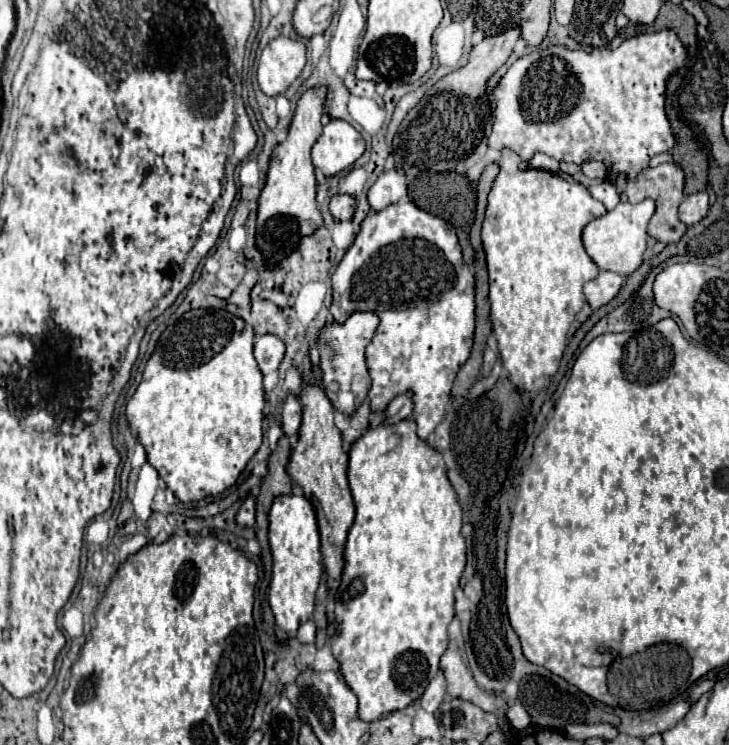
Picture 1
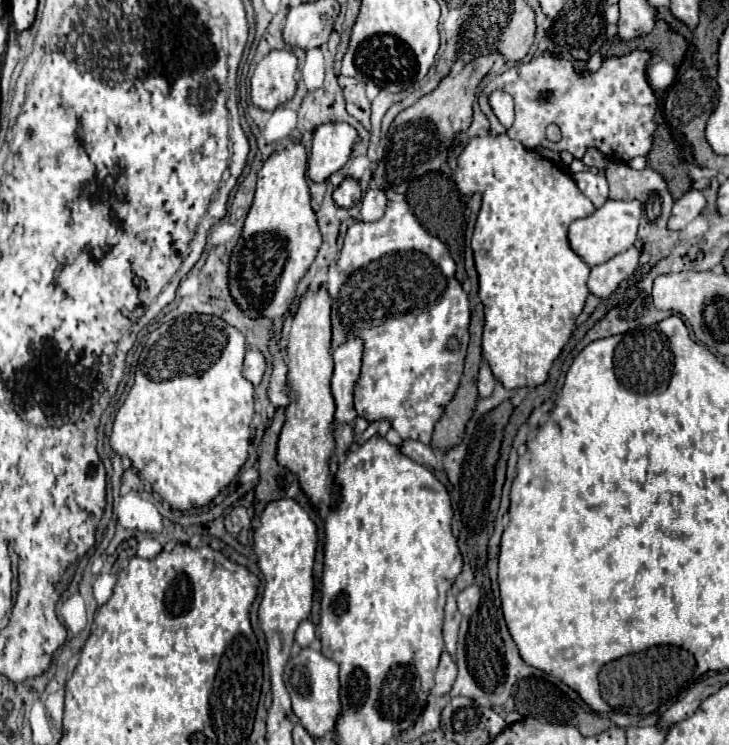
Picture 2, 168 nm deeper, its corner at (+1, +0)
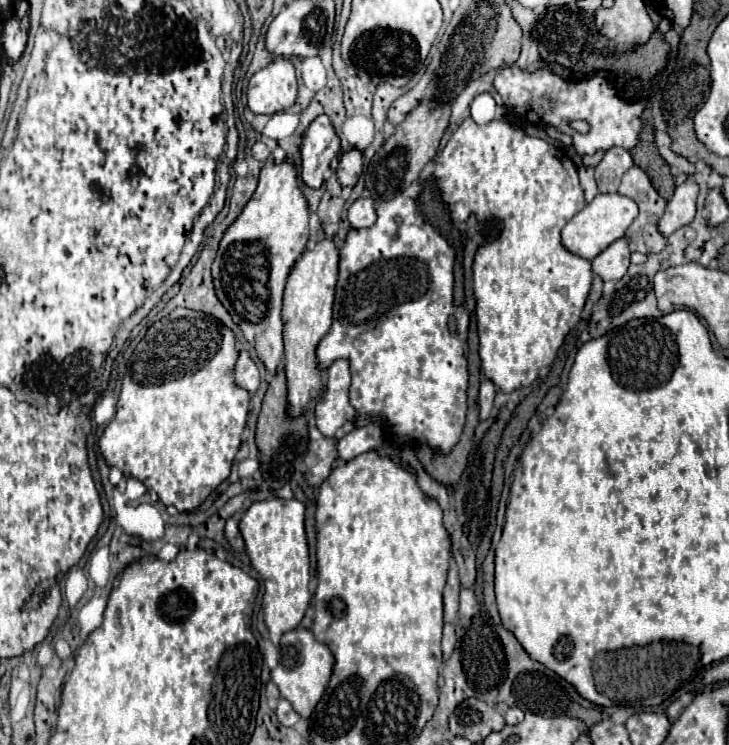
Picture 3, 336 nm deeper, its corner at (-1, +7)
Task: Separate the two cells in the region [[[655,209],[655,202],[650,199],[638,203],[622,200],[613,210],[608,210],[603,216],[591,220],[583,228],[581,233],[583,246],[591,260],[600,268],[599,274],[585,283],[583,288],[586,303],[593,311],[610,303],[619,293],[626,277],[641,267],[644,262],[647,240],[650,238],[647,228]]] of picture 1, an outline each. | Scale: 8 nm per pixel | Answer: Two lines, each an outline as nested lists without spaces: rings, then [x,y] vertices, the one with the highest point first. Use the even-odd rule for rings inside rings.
[[[650,199],[638,203],[622,200],[613,210],[608,210],[603,216],[585,225],[581,233],[583,246],[600,270],[617,272],[623,277],[629,277],[632,272],[636,272],[641,267],[647,240],[650,238],[647,228],[655,209],[655,202]]]
[[[600,270],[599,274],[585,283],[583,293],[586,303],[591,306],[593,311],[603,305],[610,303],[617,296],[622,284],[625,283],[626,277],[617,272]]]

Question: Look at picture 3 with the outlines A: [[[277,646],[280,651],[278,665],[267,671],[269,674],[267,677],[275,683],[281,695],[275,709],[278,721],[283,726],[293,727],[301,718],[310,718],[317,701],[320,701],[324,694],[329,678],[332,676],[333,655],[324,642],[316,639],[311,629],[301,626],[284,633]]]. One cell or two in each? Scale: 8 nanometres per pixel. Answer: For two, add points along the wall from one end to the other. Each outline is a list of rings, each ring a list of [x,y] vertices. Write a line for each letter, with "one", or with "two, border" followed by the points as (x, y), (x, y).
A: two, border (280, 696), (285, 698), (301, 717)

